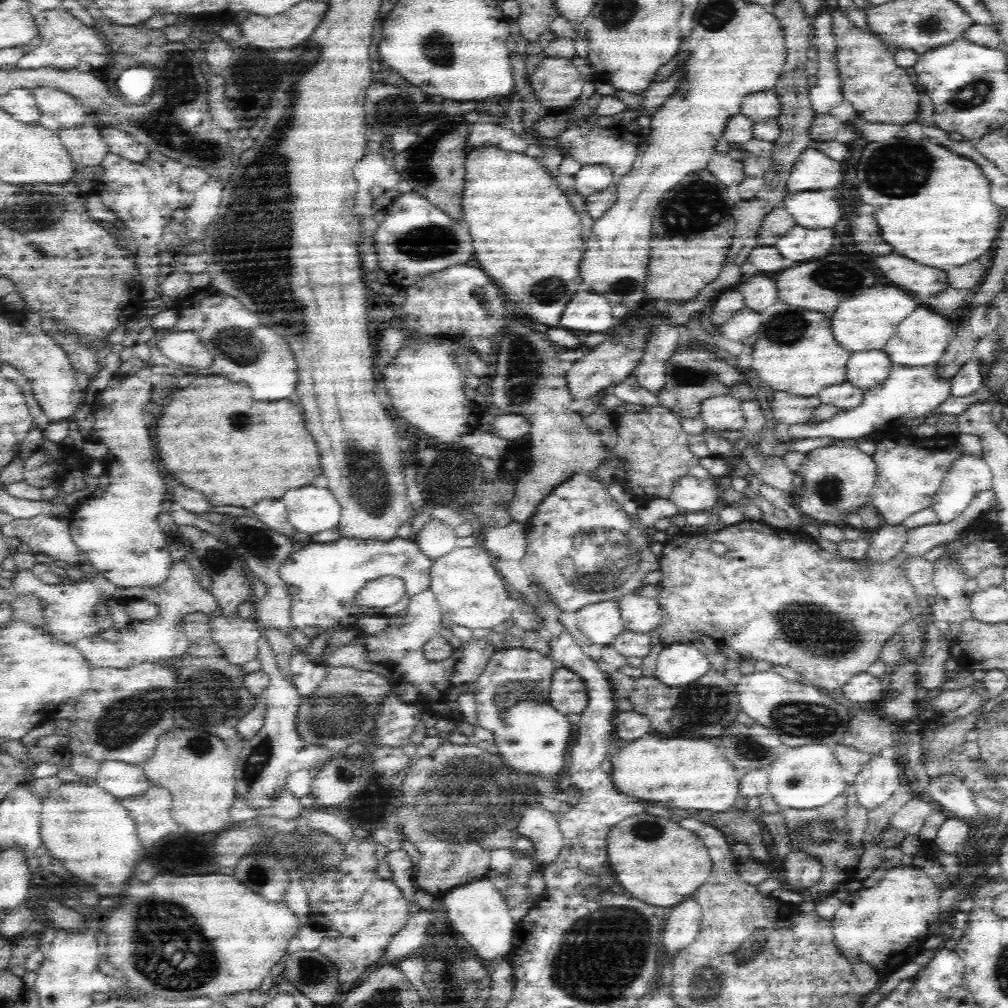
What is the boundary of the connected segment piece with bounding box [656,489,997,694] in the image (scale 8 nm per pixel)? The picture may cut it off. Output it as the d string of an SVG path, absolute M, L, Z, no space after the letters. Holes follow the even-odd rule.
M992 489L981 490L958 518L948 524L927 524L910 529L904 551L884 564L869 564L869 569L861 569L857 560L842 559L838 551L824 551L818 542L800 530L790 532L760 521L744 520L704 534L680 532L663 544L659 557L662 572L659 584L663 586L656 600L662 611L660 643L667 647L692 642L698 640L696 632L701 632L713 638L716 644L728 646L754 662L766 660L776 666L794 668L802 684L814 684L825 693L838 693L852 676L866 671L876 662L881 648L906 620L923 611L903 571L905 560L912 555L923 556L939 545L962 538L974 522L991 512L994 502L997 498ZM711 542L724 544L728 549L726 554L713 554Z

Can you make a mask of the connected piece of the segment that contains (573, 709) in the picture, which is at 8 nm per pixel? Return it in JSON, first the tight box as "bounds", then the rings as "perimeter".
{"bounds":[549,668,588,714],"perimeter":[[[568,668],[555,669],[549,692],[550,704],[560,713],[580,714],[588,702],[584,681]]]}

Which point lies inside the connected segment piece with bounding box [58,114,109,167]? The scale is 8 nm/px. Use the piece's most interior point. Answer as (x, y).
(85, 145)

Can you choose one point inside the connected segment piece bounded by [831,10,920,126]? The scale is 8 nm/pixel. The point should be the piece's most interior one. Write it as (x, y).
(880, 90)

